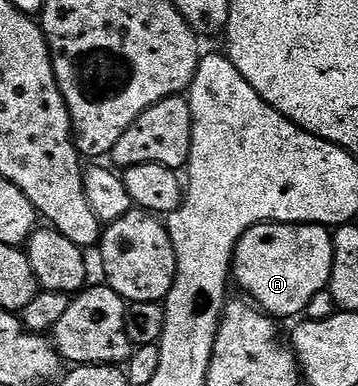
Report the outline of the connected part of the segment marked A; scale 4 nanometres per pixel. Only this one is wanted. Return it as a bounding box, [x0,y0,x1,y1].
[231,224,333,317]

